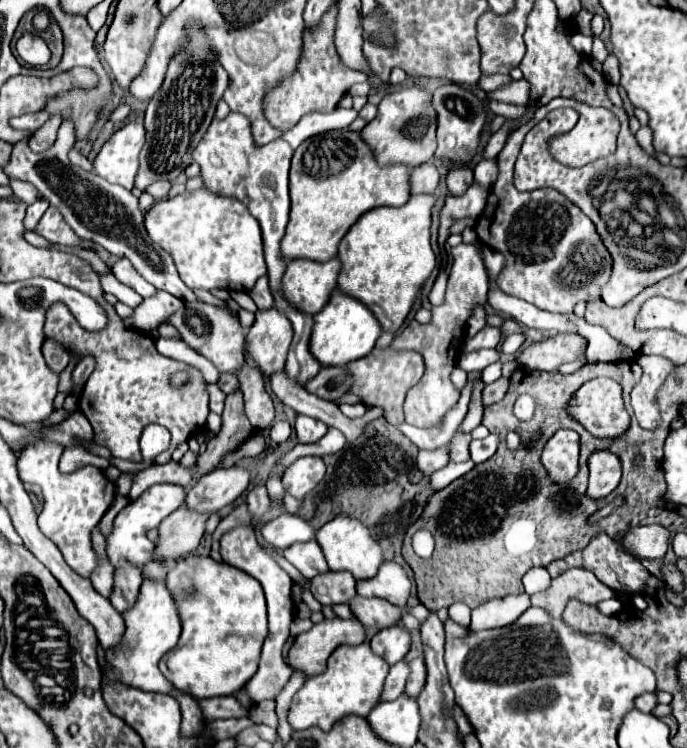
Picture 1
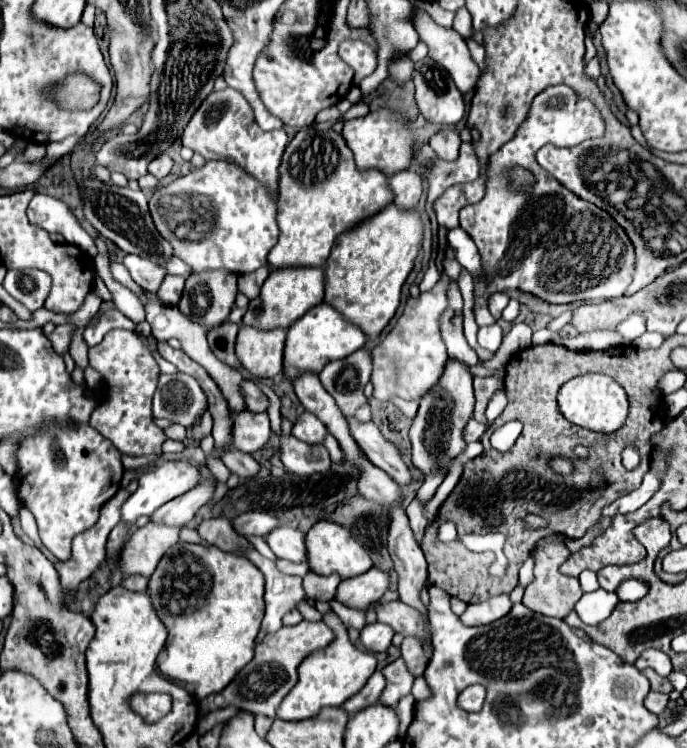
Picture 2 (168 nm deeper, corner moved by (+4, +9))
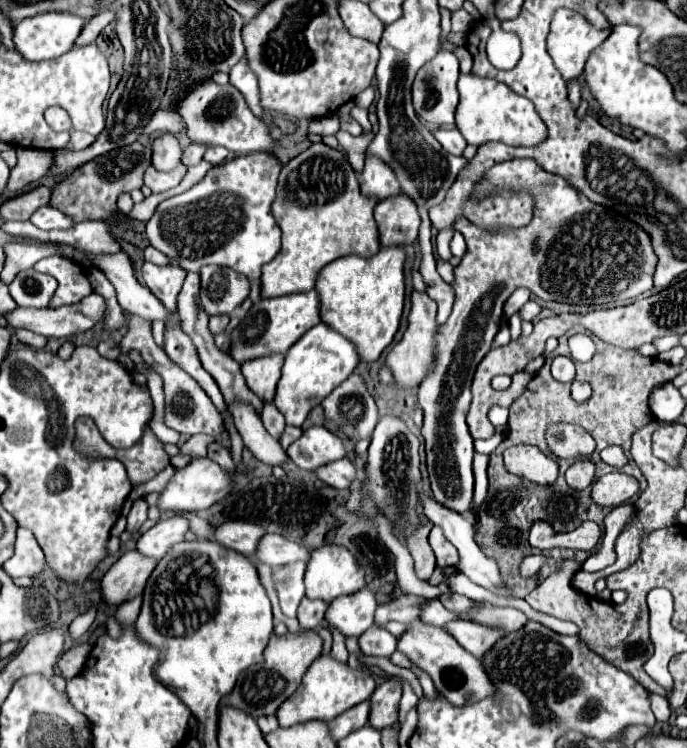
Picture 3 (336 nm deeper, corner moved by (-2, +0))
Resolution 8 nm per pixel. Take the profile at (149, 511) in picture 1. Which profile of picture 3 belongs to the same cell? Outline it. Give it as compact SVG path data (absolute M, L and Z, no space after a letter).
M194 457L186 467L178 469L168 487L162 491L158 507L160 511L200 511L218 503L232 491L232 473L214 463L208 457Z

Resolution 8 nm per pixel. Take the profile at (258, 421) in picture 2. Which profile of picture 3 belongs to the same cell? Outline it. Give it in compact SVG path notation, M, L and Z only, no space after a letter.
M288 425L288 427L286 427L286 431L284 431L284 435L282 435L282 439L280 439L282 447L286 449L286 447L288 447L288 445L292 445L300 435L302 435L302 429L300 429L300 427L292 427L292 425Z

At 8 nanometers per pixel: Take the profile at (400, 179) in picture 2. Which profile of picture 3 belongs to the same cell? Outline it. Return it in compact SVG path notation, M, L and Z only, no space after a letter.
M402 193L384 199L374 207L374 217L380 233L380 247L404 247L412 245L418 237L420 215L412 199Z

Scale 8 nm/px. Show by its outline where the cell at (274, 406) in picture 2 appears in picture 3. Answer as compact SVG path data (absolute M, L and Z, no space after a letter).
M348 457L338 459L334 463L328 463L320 469L314 471L318 475L318 479L322 479L326 485L336 487L336 489L350 489L352 481L356 479L356 467L352 465L352 461Z

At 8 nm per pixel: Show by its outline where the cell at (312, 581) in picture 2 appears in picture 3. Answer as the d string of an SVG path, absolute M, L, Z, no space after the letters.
M302 599L300 607L298 607L298 623L302 629L316 629L322 625L324 619L324 611L326 611L328 603L320 601L320 599Z

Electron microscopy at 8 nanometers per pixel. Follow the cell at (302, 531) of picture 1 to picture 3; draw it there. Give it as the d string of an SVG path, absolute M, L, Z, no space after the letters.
M226 521L216 529L216 541L246 557L252 557L260 537L266 531L250 521Z

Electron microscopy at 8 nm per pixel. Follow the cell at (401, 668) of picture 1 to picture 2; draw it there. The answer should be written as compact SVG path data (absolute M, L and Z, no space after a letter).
M376 670L370 676L370 680L366 682L366 686L354 698L350 698L350 702L346 702L342 708L352 716L354 712L358 712L358 710L362 710L362 708L372 706L374 702L378 702L378 698L384 692L384 688L386 688L386 678L384 678L384 674L380 670Z

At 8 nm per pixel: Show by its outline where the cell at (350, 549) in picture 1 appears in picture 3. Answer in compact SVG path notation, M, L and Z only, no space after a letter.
M324 545L316 551L312 551L308 567L306 567L304 583L306 583L308 599L322 599L326 603L330 603L332 599L336 599L340 595L352 595L366 585L364 569L356 563L356 559L352 559L350 551L346 551L340 545Z

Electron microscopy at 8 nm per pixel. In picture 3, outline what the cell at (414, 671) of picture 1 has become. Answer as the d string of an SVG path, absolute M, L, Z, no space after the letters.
M384 681L376 687L376 691L370 697L370 717L368 725L376 727L378 731L396 723L398 719L398 701L402 697L402 687L398 681Z

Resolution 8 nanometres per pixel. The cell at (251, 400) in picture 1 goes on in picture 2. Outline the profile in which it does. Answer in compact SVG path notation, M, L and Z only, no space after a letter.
M224 322L218 330L208 332L208 344L214 356L222 362L226 362L232 368L242 368L242 362L238 360L234 346L236 346L236 334L238 334L238 324L234 322Z

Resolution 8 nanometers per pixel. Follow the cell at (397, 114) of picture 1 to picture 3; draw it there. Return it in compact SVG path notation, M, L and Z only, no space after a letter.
M368 159L364 165L364 171L358 175L360 191L366 197L376 197L378 201L394 197L400 193L400 183L396 183L396 175L392 175L392 169L386 163L380 163L380 159Z

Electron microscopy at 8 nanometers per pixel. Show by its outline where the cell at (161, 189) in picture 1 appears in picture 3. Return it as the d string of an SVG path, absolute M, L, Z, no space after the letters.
M170 133L158 135L152 143L152 165L160 171L170 171L172 167L176 167L176 163L180 163L182 157L182 147L178 143L178 139Z

